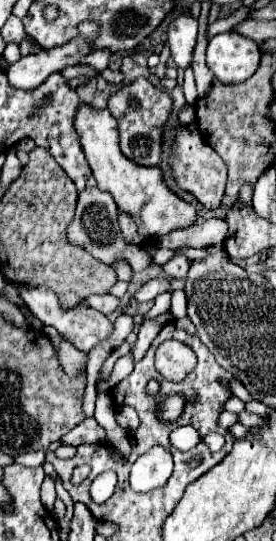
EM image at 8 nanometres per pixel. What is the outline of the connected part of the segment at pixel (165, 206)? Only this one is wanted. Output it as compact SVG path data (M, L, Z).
M85 102L79 104L75 118L73 118L75 132L79 136L81 148L85 152L85 158L93 170L93 176L97 180L97 188L107 190L119 210L129 212L139 228L139 234L143 236L163 236L175 228L187 228L195 222L195 208L181 200L165 182L161 168L145 168L135 162L131 162L119 148L119 128L117 120L111 116L111 112L97 110Z

